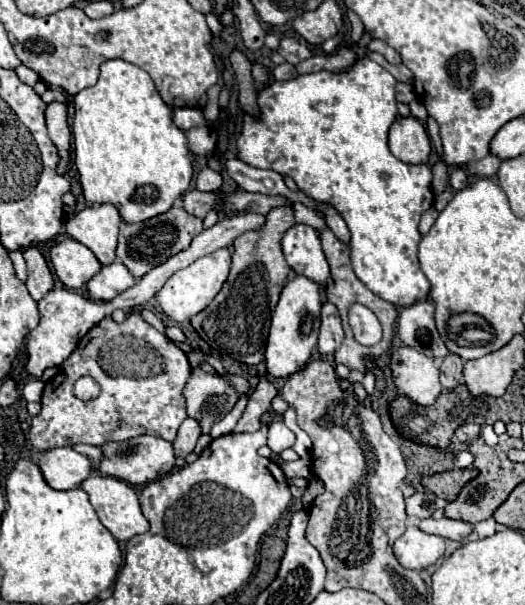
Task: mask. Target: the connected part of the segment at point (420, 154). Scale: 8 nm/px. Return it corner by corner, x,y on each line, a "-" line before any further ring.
397,117
389,129
389,149
403,163
425,163
431,151
431,141
415,117

